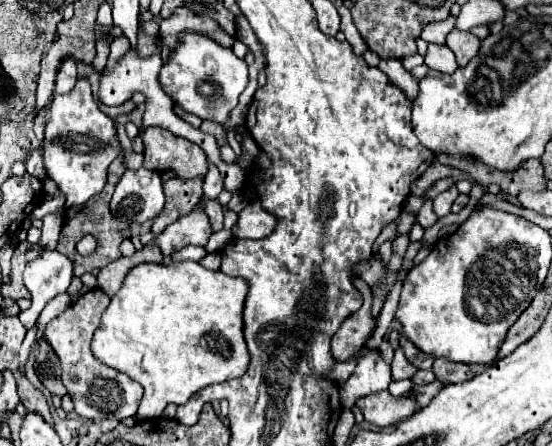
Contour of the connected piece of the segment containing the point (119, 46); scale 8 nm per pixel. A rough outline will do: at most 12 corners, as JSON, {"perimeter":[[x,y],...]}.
{"perimeter":[[125,36],[115,38],[107,64],[101,74],[110,72],[118,59],[130,49]]}

